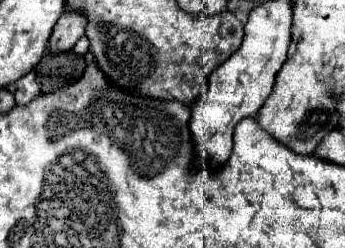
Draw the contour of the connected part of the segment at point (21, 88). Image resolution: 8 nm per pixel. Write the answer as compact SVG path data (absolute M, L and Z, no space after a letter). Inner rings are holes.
M28 71L26 75L22 75L18 81L16 81L16 103L18 105L26 105L28 101L32 101L32 97L36 97L40 93L40 87L38 87L38 81L36 81L36 73L34 71Z

